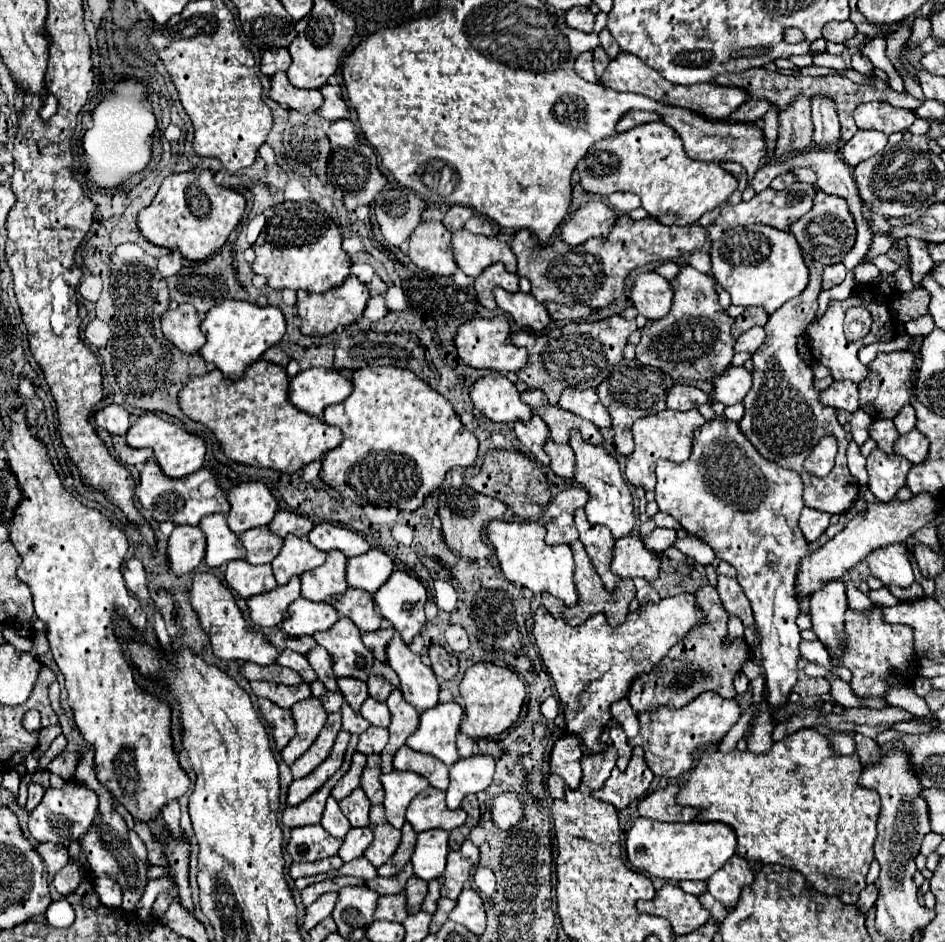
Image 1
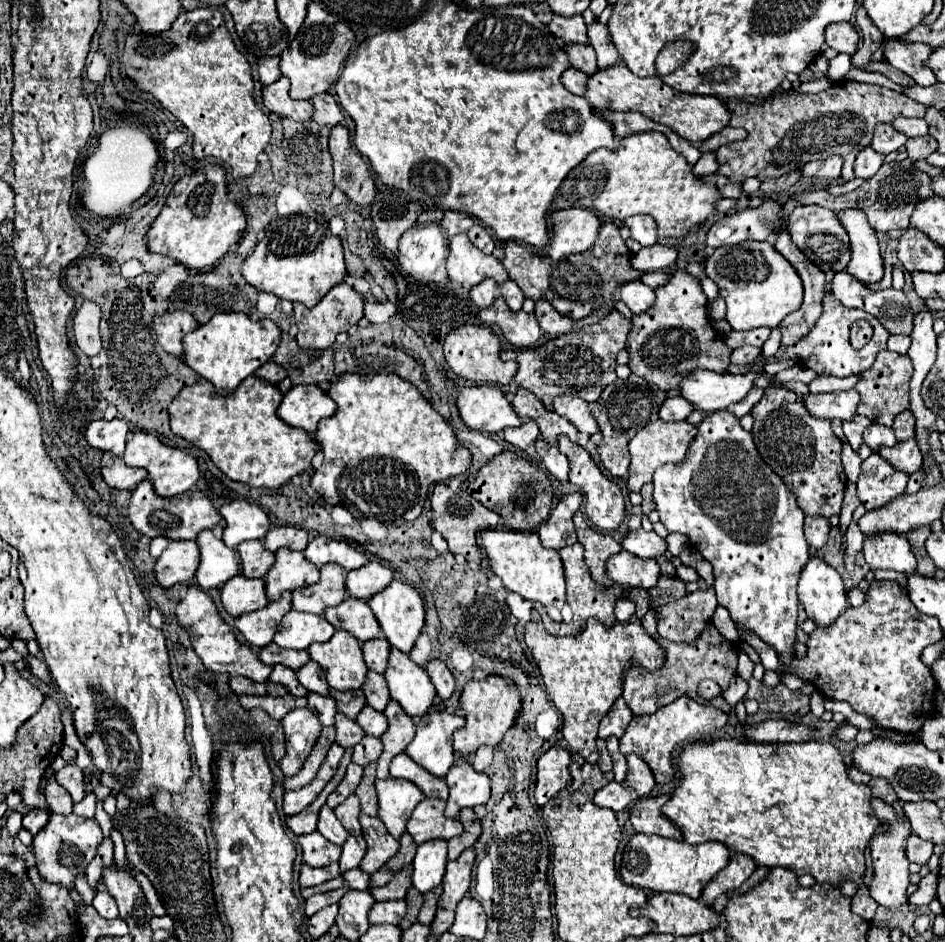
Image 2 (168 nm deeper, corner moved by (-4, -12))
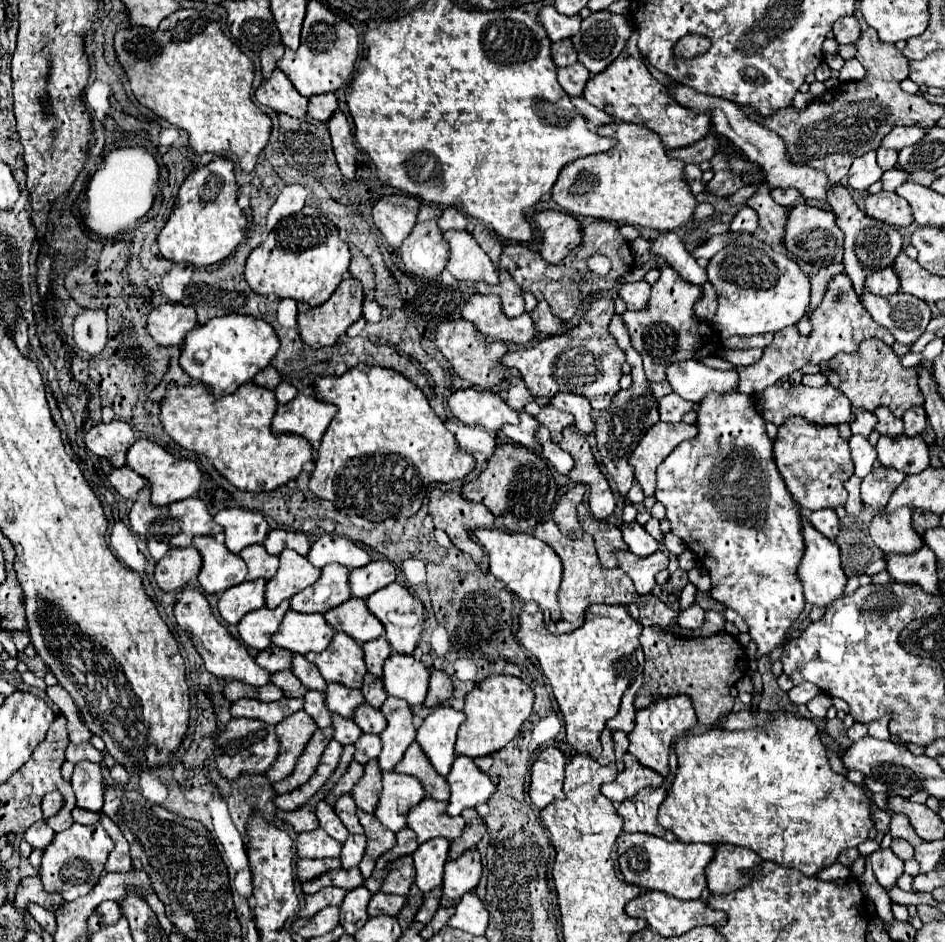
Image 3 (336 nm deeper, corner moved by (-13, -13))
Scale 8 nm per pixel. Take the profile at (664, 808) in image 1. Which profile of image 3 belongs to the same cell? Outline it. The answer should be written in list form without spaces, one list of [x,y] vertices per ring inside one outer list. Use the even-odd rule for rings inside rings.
[[[642,789],[634,799],[624,801],[616,807],[616,811],[624,817],[624,831],[634,833],[650,833],[656,837],[662,837],[666,841],[676,841],[674,833],[664,831],[662,825],[658,825],[658,809],[662,801],[666,799],[666,789]]]

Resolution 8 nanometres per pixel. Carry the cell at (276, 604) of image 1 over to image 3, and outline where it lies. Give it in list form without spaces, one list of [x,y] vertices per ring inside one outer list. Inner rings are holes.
[[[282,601],[276,609],[262,607],[262,609],[256,609],[248,615],[244,615],[242,621],[238,623],[240,639],[248,647],[252,647],[256,651],[264,651],[266,647],[272,645],[270,637],[278,631],[278,625],[282,623],[282,617],[288,609],[290,609],[290,603]]]

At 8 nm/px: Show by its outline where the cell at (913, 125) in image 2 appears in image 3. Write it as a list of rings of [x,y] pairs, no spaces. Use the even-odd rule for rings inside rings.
[[[910,125],[910,127],[894,127],[884,139],[882,139],[882,145],[888,147],[888,149],[904,149],[908,145],[916,145],[924,135],[926,135],[928,129],[918,129],[916,125]]]

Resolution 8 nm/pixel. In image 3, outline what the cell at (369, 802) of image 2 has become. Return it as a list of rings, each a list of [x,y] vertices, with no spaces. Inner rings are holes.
[[[368,761],[364,767],[364,777],[352,789],[352,797],[358,809],[372,813],[380,801],[380,793],[382,793],[382,771],[378,769],[378,761]]]

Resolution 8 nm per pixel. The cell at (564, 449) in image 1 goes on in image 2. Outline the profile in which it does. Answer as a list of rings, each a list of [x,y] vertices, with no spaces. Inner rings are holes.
[[[537,438],[535,442],[535,448],[541,456],[541,462],[543,466],[561,482],[567,480],[567,472],[569,472],[569,462],[567,462],[567,456],[559,452],[557,446],[551,446],[551,444],[545,444],[541,438]]]

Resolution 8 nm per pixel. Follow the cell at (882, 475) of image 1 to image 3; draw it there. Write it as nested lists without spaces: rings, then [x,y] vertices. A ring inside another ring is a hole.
[[[874,461],[872,471],[862,479],[862,501],[876,511],[882,511],[890,501],[894,489],[906,479],[906,473],[898,473],[896,469],[878,465]]]

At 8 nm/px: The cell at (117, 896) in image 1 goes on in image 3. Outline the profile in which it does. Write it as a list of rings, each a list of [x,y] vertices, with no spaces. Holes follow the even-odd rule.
[[[102,901],[102,905],[98,905],[98,913],[102,915],[104,925],[114,925],[122,917],[122,909],[118,901]]]

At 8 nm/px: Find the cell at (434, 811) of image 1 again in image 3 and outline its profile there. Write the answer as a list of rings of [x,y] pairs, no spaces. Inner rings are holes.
[[[424,797],[416,807],[408,813],[408,827],[416,833],[418,843],[424,843],[434,837],[444,837],[448,841],[462,835],[466,823],[462,817],[450,817],[446,813],[446,801],[436,801],[432,797]]]

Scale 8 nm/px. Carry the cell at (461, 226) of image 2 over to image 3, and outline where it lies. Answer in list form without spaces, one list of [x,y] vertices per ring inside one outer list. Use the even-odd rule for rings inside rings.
[[[446,207],[444,209],[444,213],[442,213],[442,217],[438,219],[438,227],[442,229],[442,231],[450,231],[450,229],[466,229],[468,227],[468,217],[466,215],[462,215],[458,209],[454,209],[454,207]]]

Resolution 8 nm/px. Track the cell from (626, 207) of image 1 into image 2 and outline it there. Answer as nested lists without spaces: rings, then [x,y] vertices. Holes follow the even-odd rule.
[[[631,216],[629,220],[625,220],[625,226],[629,226],[631,238],[641,246],[657,244],[657,224],[651,216]]]

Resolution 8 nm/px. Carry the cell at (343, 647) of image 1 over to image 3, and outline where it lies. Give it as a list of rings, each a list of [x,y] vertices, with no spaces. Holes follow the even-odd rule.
[[[336,633],[328,649],[322,653],[306,653],[306,659],[320,669],[326,681],[356,689],[362,687],[368,671],[364,663],[364,649],[346,633]]]

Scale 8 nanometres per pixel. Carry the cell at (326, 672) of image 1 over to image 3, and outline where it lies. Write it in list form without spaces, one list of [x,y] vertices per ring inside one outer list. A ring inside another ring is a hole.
[[[296,655],[292,659],[292,673],[308,687],[314,691],[326,691],[326,681],[322,681],[322,675],[318,673],[318,669],[314,669],[314,665],[310,665],[310,661],[306,661],[306,657]]]

